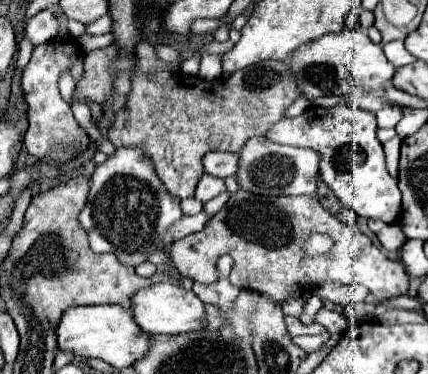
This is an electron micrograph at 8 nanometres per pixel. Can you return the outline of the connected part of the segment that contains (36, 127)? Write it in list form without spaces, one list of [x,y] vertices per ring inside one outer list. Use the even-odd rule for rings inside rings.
[[[53,39],[49,43],[37,45],[33,49],[31,61],[23,69],[23,93],[25,101],[29,105],[29,129],[25,133],[25,149],[29,155],[37,159],[45,159],[53,145],[57,143],[73,143],[75,147],[81,145],[81,149],[87,147],[89,139],[85,131],[77,125],[73,113],[71,113],[71,103],[67,103],[61,93],[59,93],[59,75],[71,67],[71,63],[83,53],[79,53],[79,47],[75,39]]]

